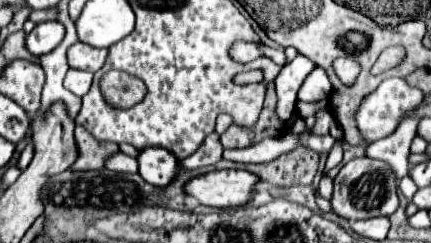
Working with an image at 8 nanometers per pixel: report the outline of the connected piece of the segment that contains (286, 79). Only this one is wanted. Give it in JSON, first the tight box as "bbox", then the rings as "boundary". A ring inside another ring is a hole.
{"bbox":[274,54,314,120],"boundary":[[[298,54],[290,64],[286,64],[274,80],[276,94],[278,94],[278,116],[282,120],[292,118],[296,106],[296,94],[302,80],[314,70],[314,62],[302,54]]]}

